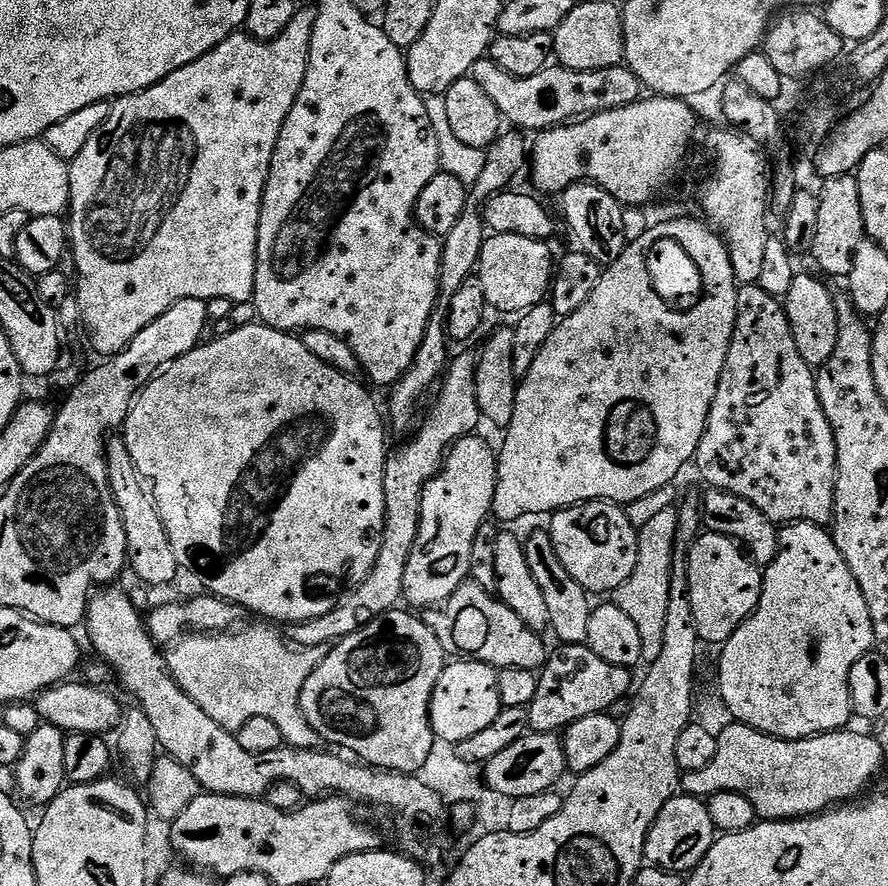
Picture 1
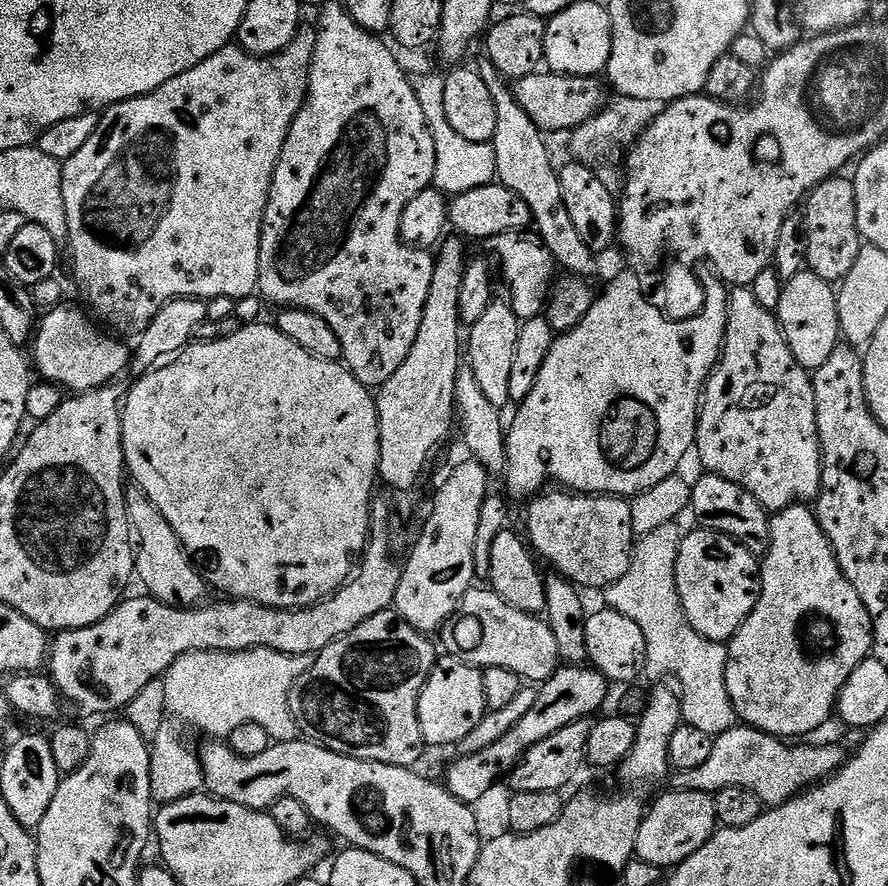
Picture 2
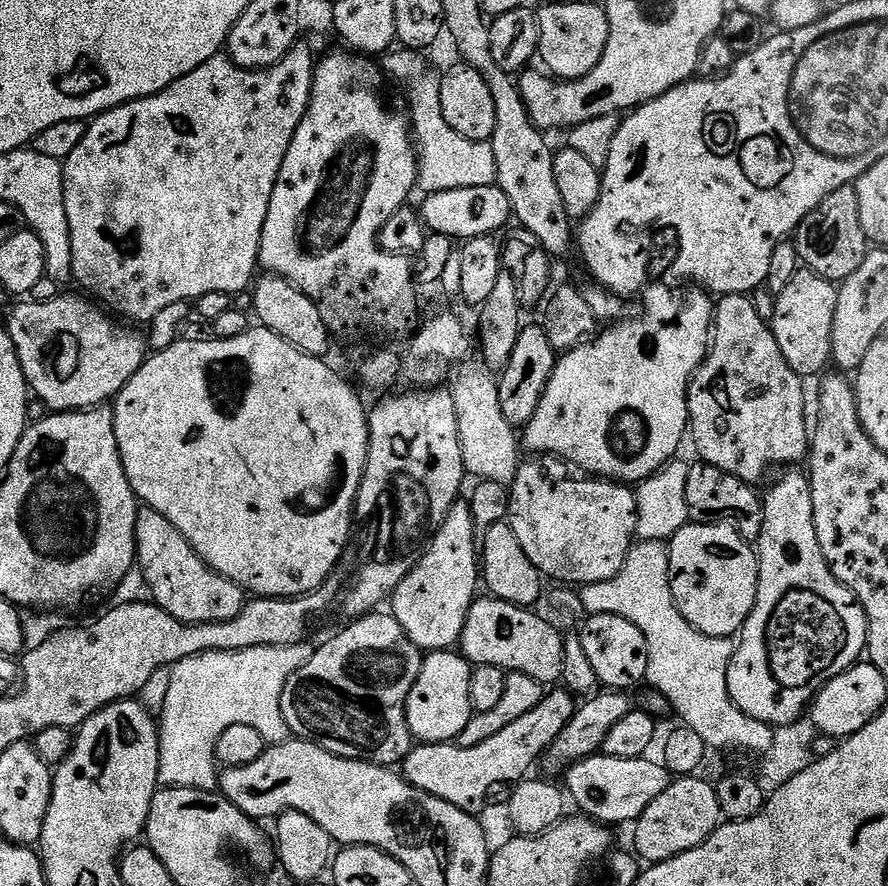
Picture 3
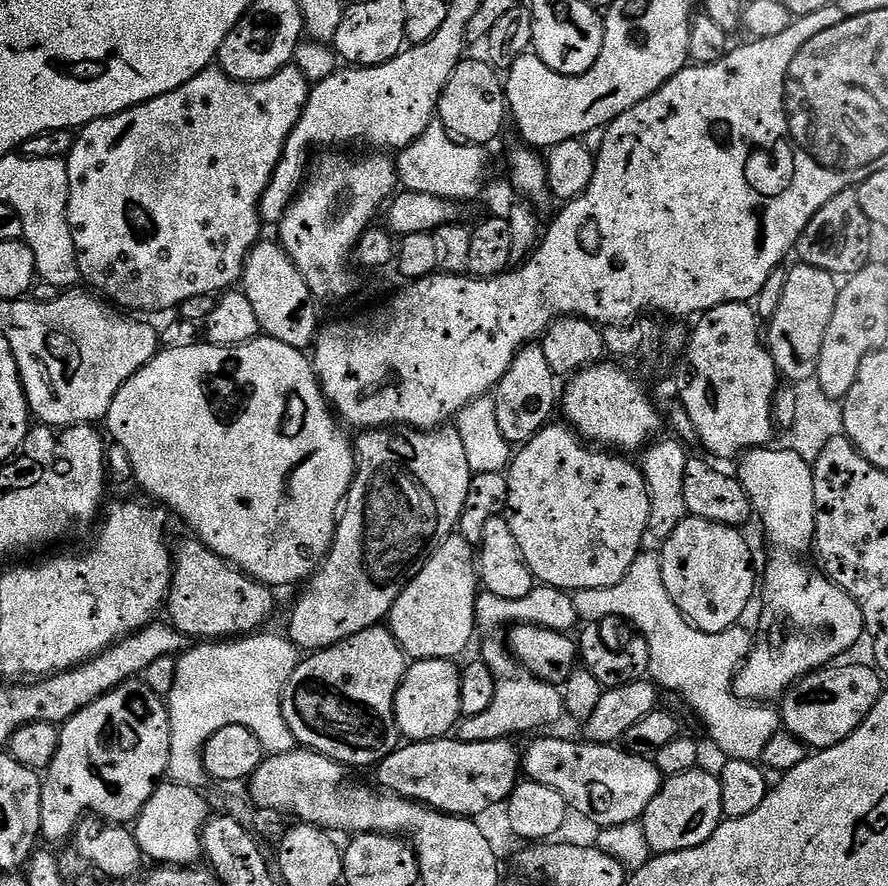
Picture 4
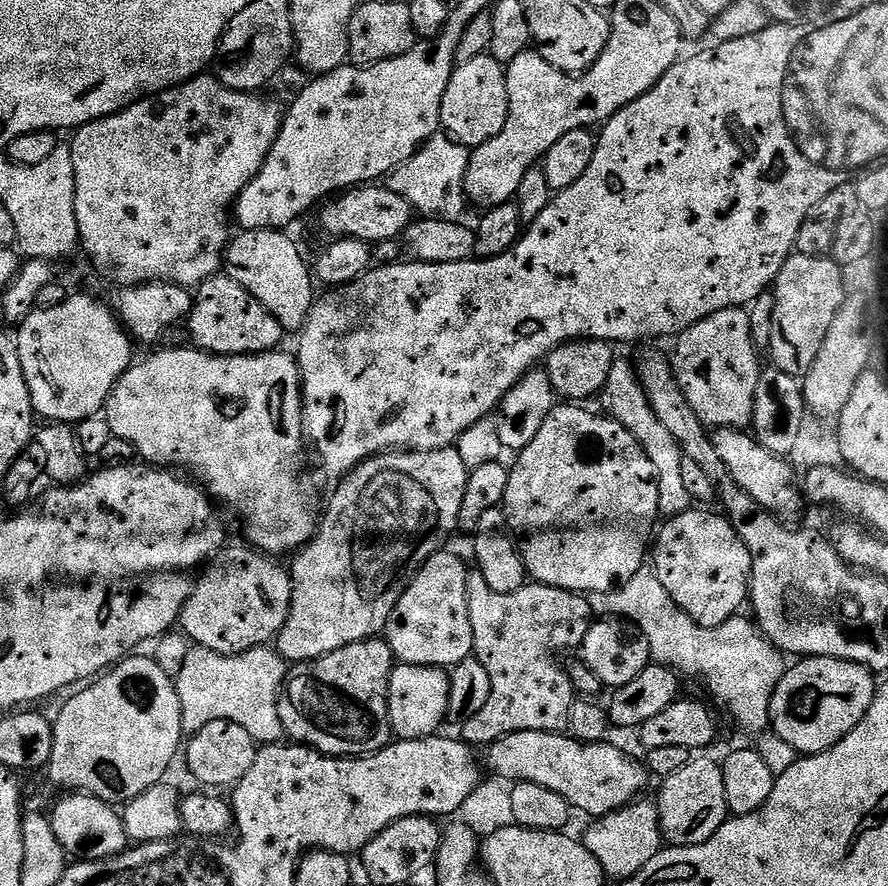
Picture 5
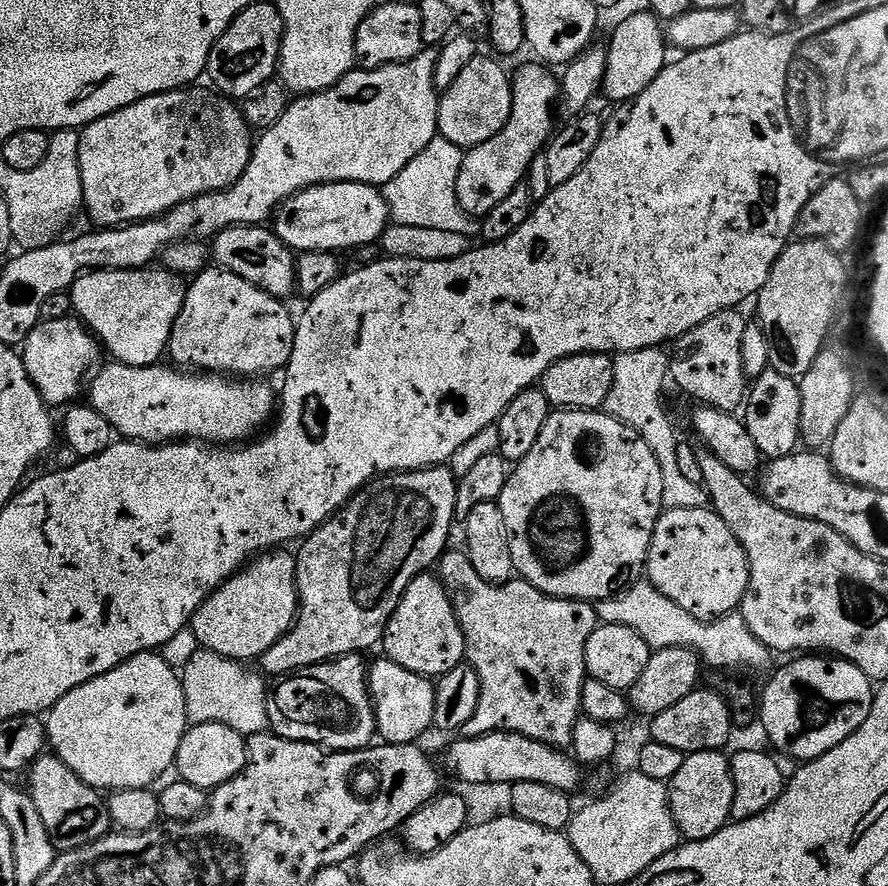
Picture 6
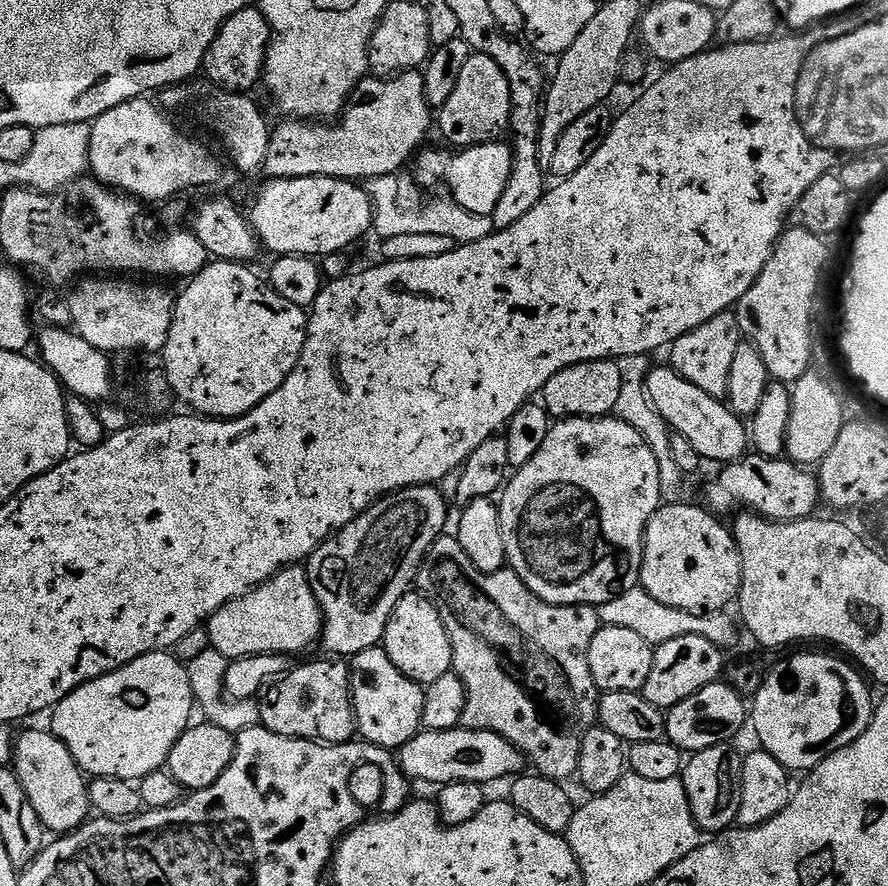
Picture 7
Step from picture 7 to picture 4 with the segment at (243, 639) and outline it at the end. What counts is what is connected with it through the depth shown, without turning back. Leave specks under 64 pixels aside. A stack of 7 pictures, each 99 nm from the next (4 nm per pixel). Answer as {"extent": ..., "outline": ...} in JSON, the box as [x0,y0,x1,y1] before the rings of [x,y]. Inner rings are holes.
{"extent":[166,538,276,642],"outline":[[[187,538],[174,548],[174,567],[172,570],[172,585],[168,591],[166,601],[166,616],[173,628],[196,642],[224,642],[229,638],[243,638],[255,633],[272,616],[272,607],[276,600],[273,589],[267,584],[259,584],[258,581],[241,572],[239,568],[221,558],[217,552],[211,552],[209,548],[195,538]]]}

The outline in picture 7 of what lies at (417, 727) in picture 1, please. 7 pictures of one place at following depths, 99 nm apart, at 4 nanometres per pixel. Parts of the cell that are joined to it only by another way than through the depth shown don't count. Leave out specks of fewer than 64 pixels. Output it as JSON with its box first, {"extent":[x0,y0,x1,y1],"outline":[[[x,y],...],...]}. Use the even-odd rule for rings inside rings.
{"extent":[258,658,357,744],"outline":[[[340,658],[324,659],[328,660],[312,660],[297,668],[295,665],[279,682],[269,683],[265,687],[258,697],[260,724],[263,727],[280,736],[294,736],[298,740],[315,740],[322,744],[346,744],[357,735],[349,665]]]}

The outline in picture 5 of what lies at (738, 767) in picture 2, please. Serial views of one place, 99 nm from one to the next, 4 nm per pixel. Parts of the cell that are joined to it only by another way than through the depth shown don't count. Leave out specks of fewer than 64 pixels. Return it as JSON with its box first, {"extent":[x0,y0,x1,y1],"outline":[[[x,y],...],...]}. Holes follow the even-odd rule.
{"extent":[486,732,650,818],"outline":[[[515,732],[487,745],[486,768],[492,776],[546,786],[546,790],[562,794],[575,811],[577,808],[588,818],[599,818],[633,803],[650,781],[650,773],[641,761],[631,760],[622,749],[608,743],[584,744],[559,732]]]}

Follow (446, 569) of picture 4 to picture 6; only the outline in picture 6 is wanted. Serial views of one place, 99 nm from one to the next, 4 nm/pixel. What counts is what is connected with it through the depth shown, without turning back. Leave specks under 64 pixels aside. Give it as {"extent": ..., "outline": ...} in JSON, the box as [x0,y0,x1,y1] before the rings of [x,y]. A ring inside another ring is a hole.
{"extent":[382,574,465,678],"outline":[[[421,574],[412,579],[410,586],[406,586],[384,629],[382,648],[388,651],[385,652],[387,659],[398,666],[406,666],[406,670],[414,674],[429,678],[442,677],[454,670],[454,666],[465,663],[462,626],[439,575]]]}

